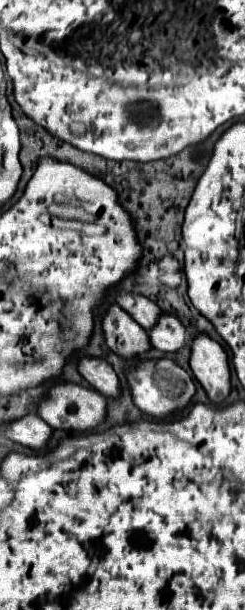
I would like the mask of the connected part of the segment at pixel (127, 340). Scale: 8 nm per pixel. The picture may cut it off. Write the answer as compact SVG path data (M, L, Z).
M115 303L105 309L101 319L101 331L107 347L125 359L145 353L151 347L147 331L139 327L139 323L135 323L135 319L131 319L131 315L127 315Z

